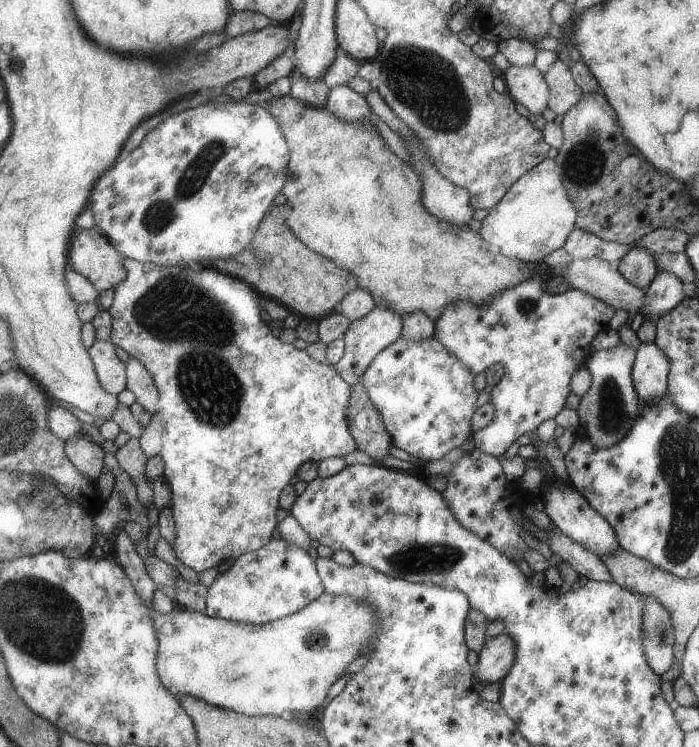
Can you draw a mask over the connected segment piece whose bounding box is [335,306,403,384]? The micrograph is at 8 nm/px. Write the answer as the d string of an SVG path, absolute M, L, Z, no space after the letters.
M376 306L370 314L360 320L351 321L348 330L343 334L345 350L344 356L335 364L339 374L351 384L360 381L360 377L371 366L371 362L382 353L384 349L396 342L403 334L403 318L390 307Z

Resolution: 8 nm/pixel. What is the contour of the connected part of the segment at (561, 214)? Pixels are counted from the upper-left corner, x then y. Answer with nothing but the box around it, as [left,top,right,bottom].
[479,159,577,263]

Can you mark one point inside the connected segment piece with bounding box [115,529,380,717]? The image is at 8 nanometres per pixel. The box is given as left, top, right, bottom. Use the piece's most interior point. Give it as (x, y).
(290, 664)

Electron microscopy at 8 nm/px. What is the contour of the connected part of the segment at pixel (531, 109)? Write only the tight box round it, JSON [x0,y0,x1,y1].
[502,66,550,114]

